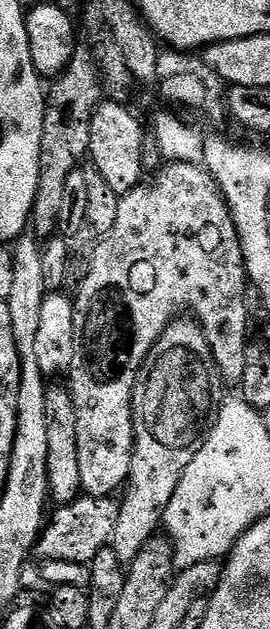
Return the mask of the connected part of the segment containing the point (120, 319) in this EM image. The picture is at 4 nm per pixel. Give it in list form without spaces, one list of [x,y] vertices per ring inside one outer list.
[[[173,161],[169,163],[169,166],[158,175],[154,181],[150,179],[142,180],[141,184],[136,185],[129,193],[124,194],[121,197],[121,203],[119,205],[119,215],[115,219],[115,227],[111,227],[111,231],[108,235],[100,238],[101,242],[93,249],[93,258],[89,261],[89,274],[81,281],[81,286],[78,287],[77,293],[75,292],[75,300],[73,306],[75,307],[75,339],[77,340],[77,350],[75,351],[75,359],[73,360],[73,367],[67,374],[67,384],[73,391],[73,402],[75,403],[75,416],[76,425],[79,430],[79,473],[81,479],[81,488],[90,497],[111,497],[114,496],[128,482],[129,472],[131,471],[131,459],[133,458],[133,392],[135,391],[135,383],[137,382],[137,376],[139,371],[145,365],[147,355],[155,347],[155,343],[162,335],[165,334],[165,329],[171,324],[173,320],[181,313],[185,308],[190,307],[193,311],[192,316],[196,318],[202,329],[205,331],[205,337],[209,340],[209,345],[213,348],[213,354],[217,360],[217,365],[221,368],[222,378],[226,382],[233,381],[233,383],[239,383],[243,379],[243,367],[247,367],[247,351],[249,350],[251,338],[249,338],[249,305],[245,302],[245,292],[251,289],[251,282],[249,274],[245,272],[245,256],[243,255],[243,247],[241,246],[241,240],[239,239],[239,231],[235,227],[233,222],[233,212],[229,209],[229,204],[225,201],[225,195],[221,192],[221,188],[218,187],[217,181],[212,175],[209,174],[208,169],[202,167],[200,164],[191,161]]]

